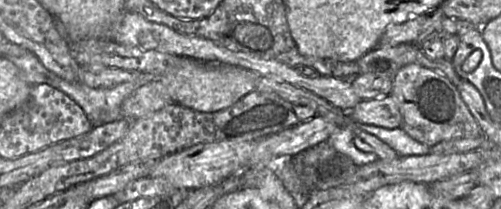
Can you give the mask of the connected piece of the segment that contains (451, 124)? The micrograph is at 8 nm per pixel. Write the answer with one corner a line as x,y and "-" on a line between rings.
418,64
402,67
393,79
390,96
399,104
402,114
401,128
410,137
428,147
442,141
477,138
483,135
457,87
445,76
431,69

